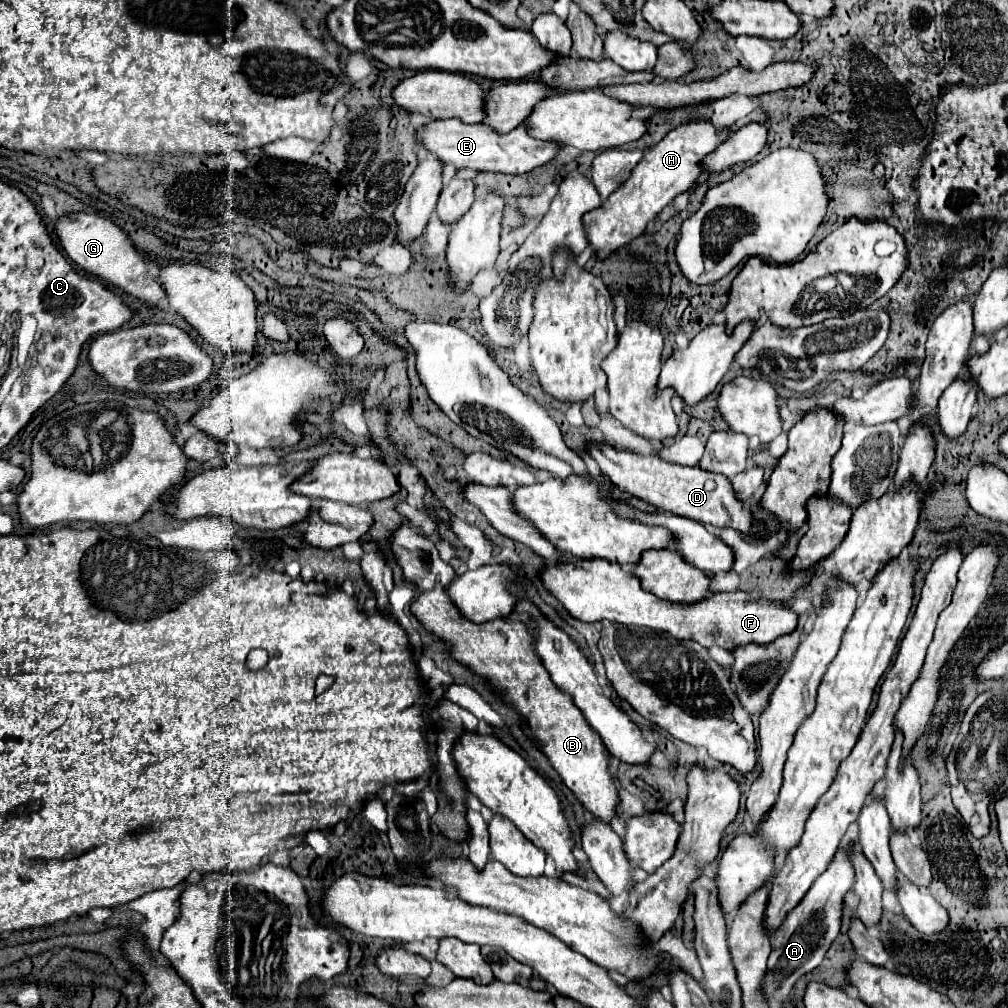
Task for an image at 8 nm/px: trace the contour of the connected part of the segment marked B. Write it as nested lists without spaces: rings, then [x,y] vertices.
[[[408,524],[400,526],[394,532],[392,550],[404,570],[406,580],[410,580],[420,592],[410,606],[414,616],[432,634],[452,644],[452,656],[460,664],[482,674],[496,686],[498,692],[506,696],[506,700],[530,726],[532,738],[538,740],[538,748],[548,756],[554,770],[562,776],[564,784],[576,794],[576,798],[592,816],[598,816],[600,820],[610,824],[610,820],[616,816],[620,794],[616,788],[616,780],[608,770],[608,750],[600,736],[590,728],[588,720],[572,702],[572,698],[552,682],[548,670],[534,650],[534,638],[528,632],[526,624],[506,622],[506,618],[474,624],[464,618],[446,594],[446,588],[456,578],[454,568],[438,556],[434,540],[420,534],[416,528]]]

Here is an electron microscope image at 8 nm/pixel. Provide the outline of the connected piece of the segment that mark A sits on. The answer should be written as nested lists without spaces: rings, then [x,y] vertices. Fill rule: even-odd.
[[[840,846],[832,864],[816,878],[802,902],[790,910],[776,934],[772,936],[772,954],[768,958],[768,974],[764,980],[764,994],[774,1004],[788,998],[796,980],[812,972],[824,960],[828,948],[836,940],[842,926],[842,908],[846,894],[854,888],[854,868],[850,862],[850,848]]]

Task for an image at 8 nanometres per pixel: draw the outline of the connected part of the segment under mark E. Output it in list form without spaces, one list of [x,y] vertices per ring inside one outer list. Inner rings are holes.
[[[458,118],[436,120],[424,126],[422,146],[434,152],[444,164],[454,164],[456,168],[474,168],[480,172],[504,172],[504,174],[526,174],[546,162],[554,160],[560,146],[552,140],[536,140],[528,134],[526,124],[510,130],[508,134],[498,134],[488,124],[464,124]]]

